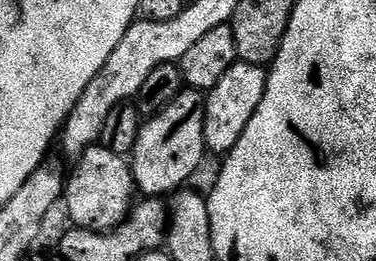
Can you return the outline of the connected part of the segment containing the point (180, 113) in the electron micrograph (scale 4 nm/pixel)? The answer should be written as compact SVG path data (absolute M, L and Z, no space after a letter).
M185 88L156 117L149 117L143 122L140 134L132 145L132 179L137 190L145 198L167 198L185 188L186 183L200 169L206 158L204 148L204 102L203 92Z

